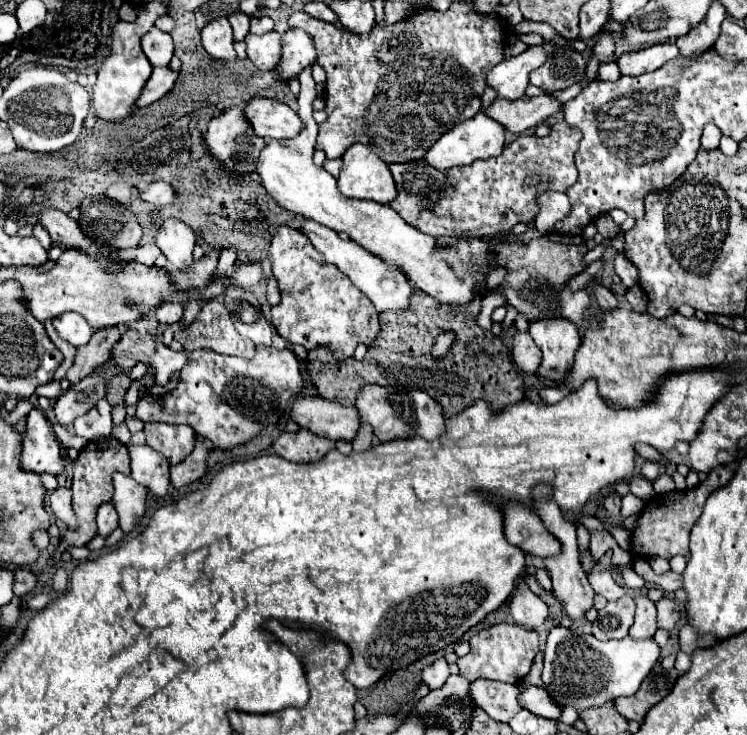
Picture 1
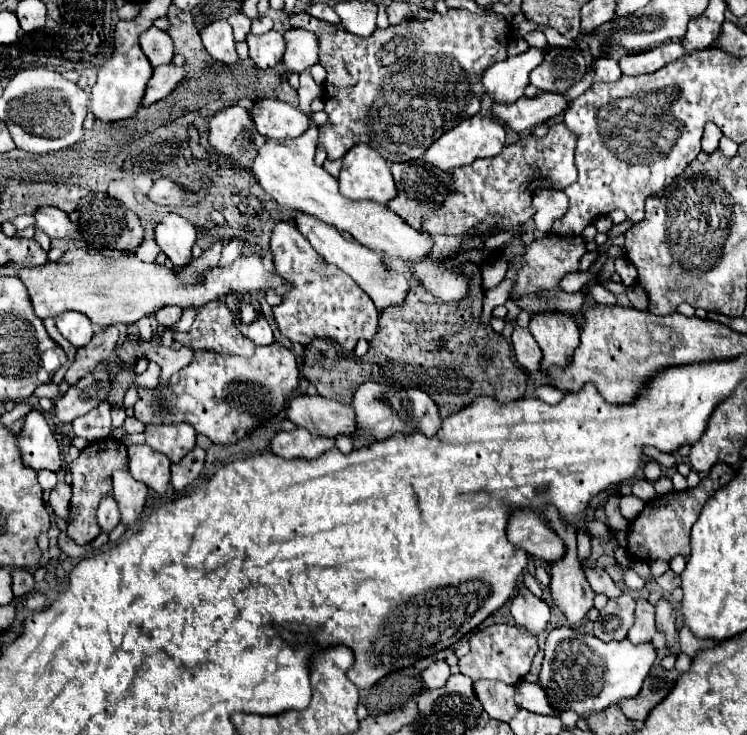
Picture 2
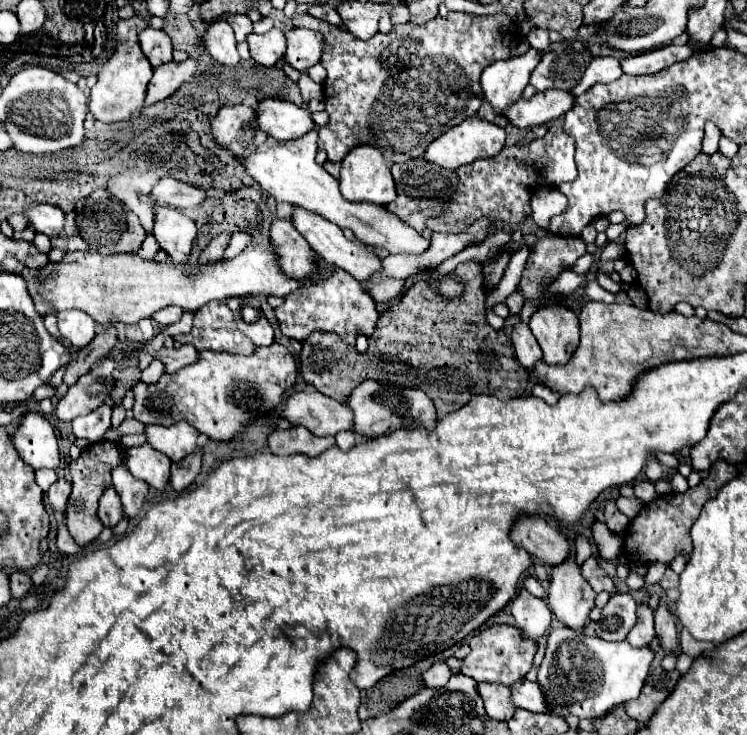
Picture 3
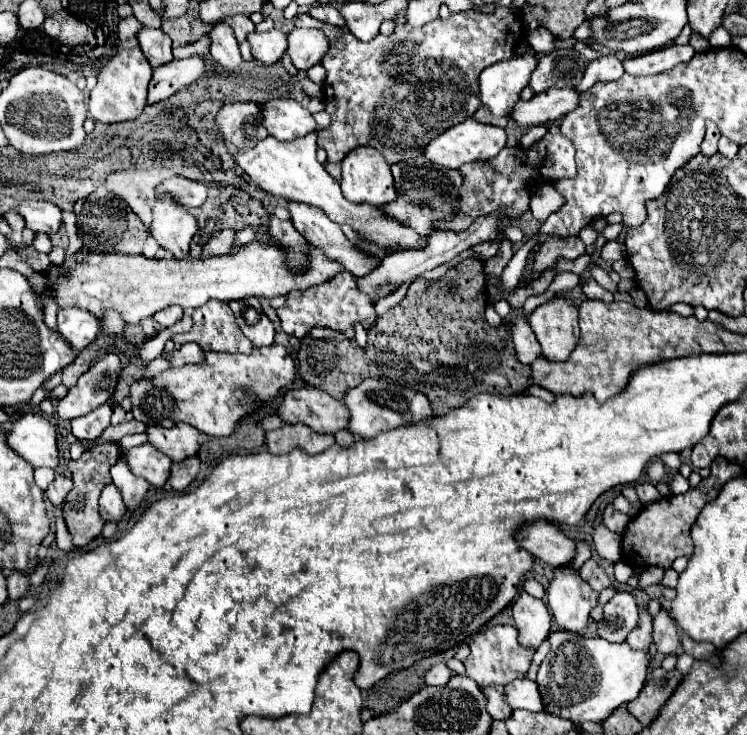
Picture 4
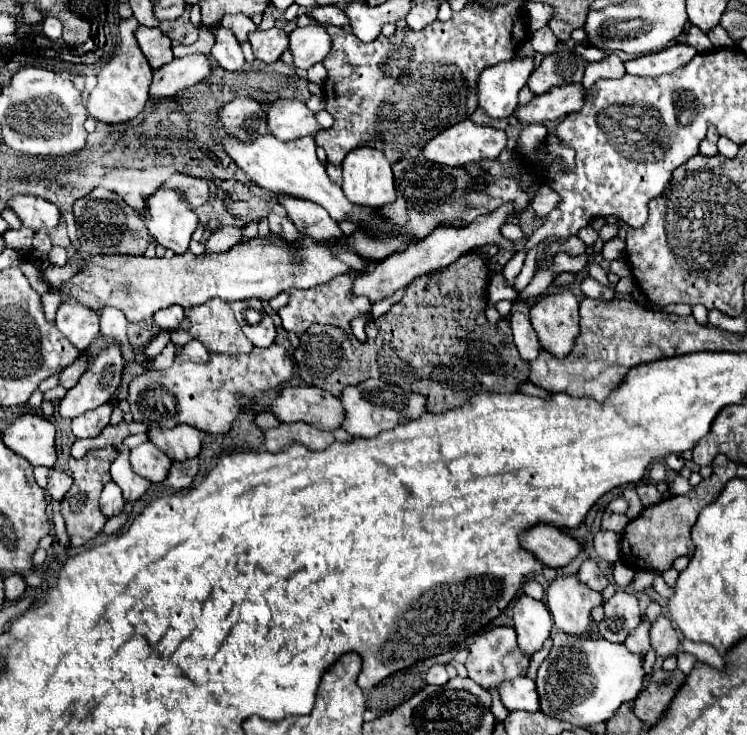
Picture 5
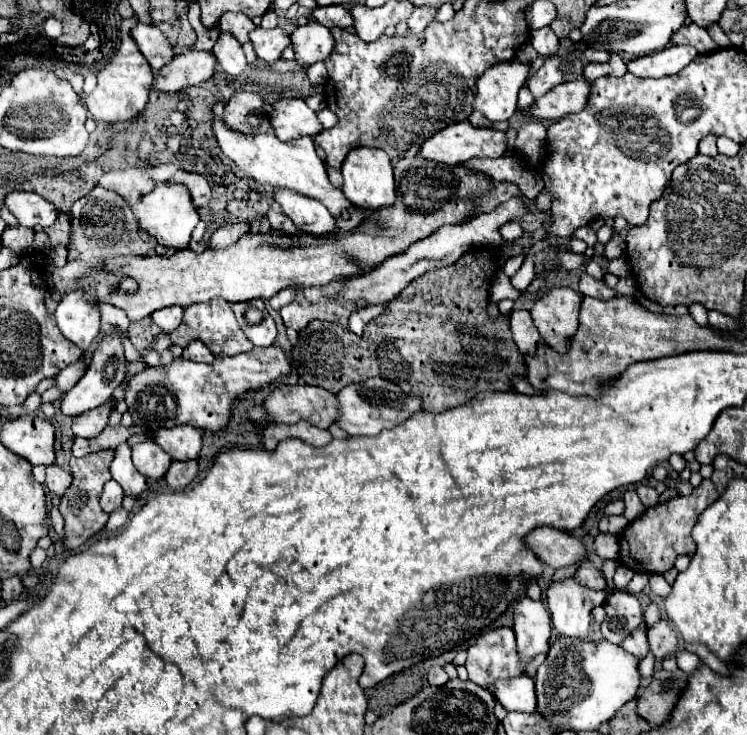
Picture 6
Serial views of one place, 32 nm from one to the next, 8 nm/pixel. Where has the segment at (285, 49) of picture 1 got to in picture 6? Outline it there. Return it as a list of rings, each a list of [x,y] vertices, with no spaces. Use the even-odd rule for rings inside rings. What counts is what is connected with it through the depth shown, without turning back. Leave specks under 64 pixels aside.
[[[308,22],[290,34],[290,42],[296,54],[296,62],[304,68],[326,60],[332,52],[332,34],[318,22]]]

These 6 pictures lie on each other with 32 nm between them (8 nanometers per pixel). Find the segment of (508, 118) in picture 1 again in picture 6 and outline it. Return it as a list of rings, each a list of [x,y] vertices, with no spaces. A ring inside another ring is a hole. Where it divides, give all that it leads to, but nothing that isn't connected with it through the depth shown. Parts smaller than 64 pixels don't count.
[[[584,78],[554,86],[548,94],[536,98],[526,110],[522,110],[522,114],[536,120],[560,120],[566,114],[580,112],[586,106],[588,90],[590,84]]]

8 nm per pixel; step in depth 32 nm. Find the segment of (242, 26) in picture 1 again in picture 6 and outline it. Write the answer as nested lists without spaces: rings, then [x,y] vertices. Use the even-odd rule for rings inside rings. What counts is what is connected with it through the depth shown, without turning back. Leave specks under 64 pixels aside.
[[[228,12],[220,18],[220,30],[228,30],[234,34],[234,38],[238,38],[242,44],[248,42],[248,32],[254,30],[254,22],[246,16],[246,14],[236,14],[236,12]]]

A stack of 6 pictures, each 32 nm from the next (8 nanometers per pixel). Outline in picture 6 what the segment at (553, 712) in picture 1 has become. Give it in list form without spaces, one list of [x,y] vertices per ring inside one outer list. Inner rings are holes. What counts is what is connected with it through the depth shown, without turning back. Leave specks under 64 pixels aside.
[[[526,674],[496,682],[492,692],[508,712],[534,712],[536,710],[534,680]]]

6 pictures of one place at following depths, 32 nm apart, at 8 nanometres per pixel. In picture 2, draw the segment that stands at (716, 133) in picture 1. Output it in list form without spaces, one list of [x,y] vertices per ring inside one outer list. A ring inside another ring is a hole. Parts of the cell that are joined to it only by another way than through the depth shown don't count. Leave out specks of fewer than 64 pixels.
[[[706,124],[704,136],[702,136],[702,150],[708,152],[708,154],[714,152],[714,150],[718,150],[720,138],[722,138],[722,132],[714,124]]]

